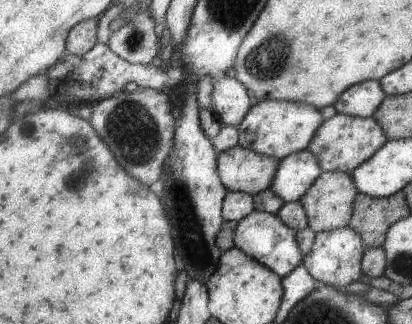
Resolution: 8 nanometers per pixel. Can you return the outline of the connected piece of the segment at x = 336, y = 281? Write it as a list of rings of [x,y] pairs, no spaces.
[[[343,227],[317,233],[313,252],[304,255],[303,264],[319,284],[329,284],[343,289],[363,276],[363,257],[366,254],[363,236],[353,228]]]

